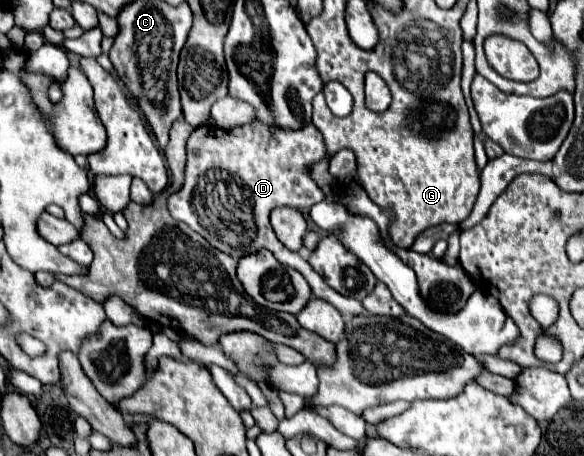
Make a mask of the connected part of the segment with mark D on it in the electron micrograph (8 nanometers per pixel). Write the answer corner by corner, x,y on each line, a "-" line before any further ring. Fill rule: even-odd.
251,123
231,131
203,125
197,127
187,141
183,189
173,193
167,203
171,217
187,223
215,249
231,255
233,259
241,259
243,255
259,249
269,249
279,263
297,269
307,279
315,297
331,303
343,315
365,315
359,301
335,293
335,289
331,289
319,273
299,257
299,253
289,251
279,243
269,223
269,213
275,207
289,205
305,209
325,197
317,183
307,175
307,167
323,159
325,153
323,137
315,125
307,125
299,131
279,131
279,135
269,135
269,127
263,123

